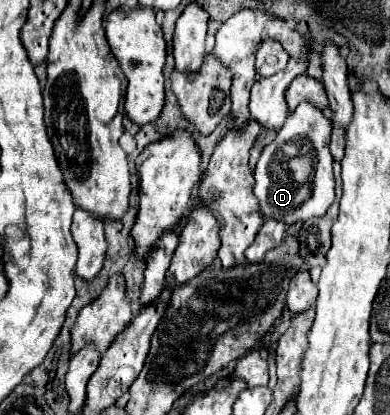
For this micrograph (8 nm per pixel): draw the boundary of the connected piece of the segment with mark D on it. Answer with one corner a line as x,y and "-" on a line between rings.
305,103
285,119
277,137
263,147
255,169
255,197
261,201
265,219
277,219
289,227
327,213
335,201
329,125
331,121
317,107

